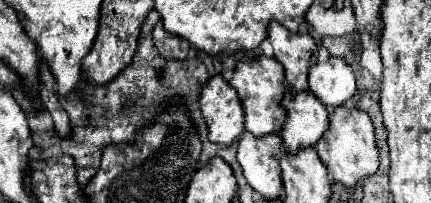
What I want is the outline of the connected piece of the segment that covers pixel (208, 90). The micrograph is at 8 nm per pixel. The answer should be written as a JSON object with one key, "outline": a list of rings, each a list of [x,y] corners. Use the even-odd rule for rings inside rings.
{"outline":[[[219,74],[209,78],[201,92],[201,110],[209,128],[209,140],[231,146],[245,132],[245,110],[239,94]]]}

